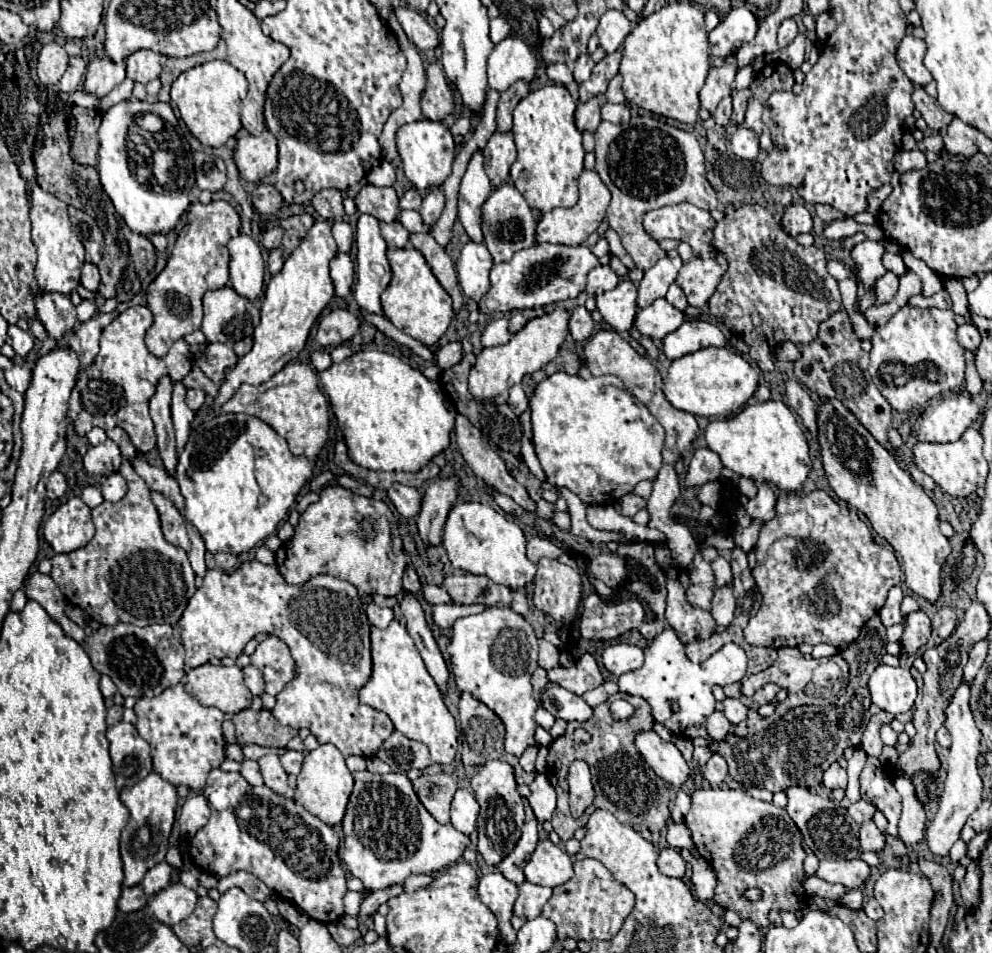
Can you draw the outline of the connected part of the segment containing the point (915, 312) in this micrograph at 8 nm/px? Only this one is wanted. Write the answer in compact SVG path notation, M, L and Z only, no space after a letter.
M905 304L887 320L887 324L875 328L871 338L873 348L869 352L869 374L879 392L895 410L911 410L925 404L935 394L963 384L965 358L955 336L957 324L953 318L953 310L919 310Z

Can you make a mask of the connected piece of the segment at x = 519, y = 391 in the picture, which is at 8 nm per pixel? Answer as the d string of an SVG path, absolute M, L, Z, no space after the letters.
M515 384L515 386L509 390L509 400L507 400L507 404L511 406L511 410L515 410L517 416L521 416L521 414L527 410L527 404L529 404L529 402L527 402L527 396L525 396L521 384Z

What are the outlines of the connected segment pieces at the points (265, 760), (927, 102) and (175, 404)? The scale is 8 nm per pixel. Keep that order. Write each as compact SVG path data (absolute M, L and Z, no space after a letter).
M265 754L265 756L261 756L259 758L259 766L261 766L261 774L263 774L265 784L273 792L293 798L293 790L287 784L287 774L285 774L285 770L283 770L277 754Z
M917 88L915 92L913 92L913 104L915 104L915 108L921 112L921 116L923 116L923 120L927 122L927 126L931 128L931 130L945 130L949 124L951 124L951 120L953 120L953 116L949 114L949 112L945 112L939 104L937 104L937 100L935 98L931 98L923 88Z
M177 382L175 390L173 390L173 400L171 400L171 416L173 416L173 424L175 424L175 438L177 438L179 452L183 450L183 446L189 438L191 422L195 418L195 412L189 410L185 404L185 392L187 392L187 388L183 386L183 382Z

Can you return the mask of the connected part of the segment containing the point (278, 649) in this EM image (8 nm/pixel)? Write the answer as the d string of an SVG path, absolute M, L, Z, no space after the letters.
M267 636L251 656L251 664L265 676L265 692L277 696L285 684L295 676L295 662L287 644L277 636Z

